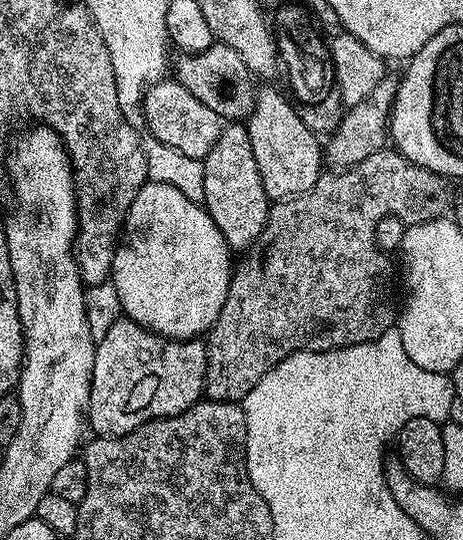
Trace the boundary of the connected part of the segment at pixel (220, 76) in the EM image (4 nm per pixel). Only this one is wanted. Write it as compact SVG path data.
M216 42L209 46L209 50L183 54L178 58L180 60L173 64L174 79L185 86L185 90L189 90L197 102L205 102L205 106L209 106L209 110L213 110L213 114L217 114L224 122L246 121L255 105L257 84L236 52Z

